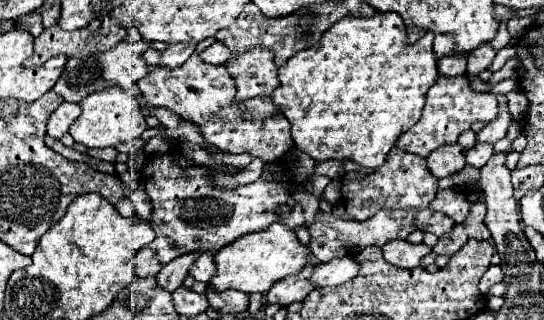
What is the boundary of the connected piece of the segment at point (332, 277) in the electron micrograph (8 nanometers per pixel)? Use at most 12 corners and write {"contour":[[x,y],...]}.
{"contour":[[354,256],[318,264],[312,274],[316,286],[338,286],[360,270]]}

